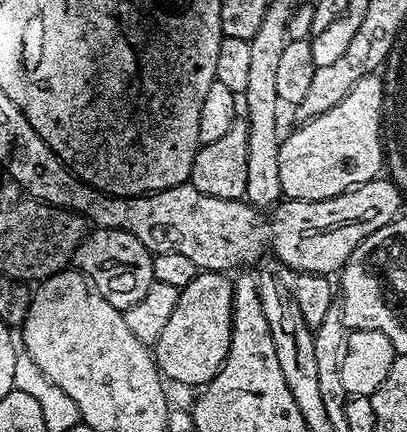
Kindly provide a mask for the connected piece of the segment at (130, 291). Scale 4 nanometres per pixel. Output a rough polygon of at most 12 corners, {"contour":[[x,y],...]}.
{"contour":[[96,228],[73,261],[124,311],[156,282],[154,256],[125,231]]}

